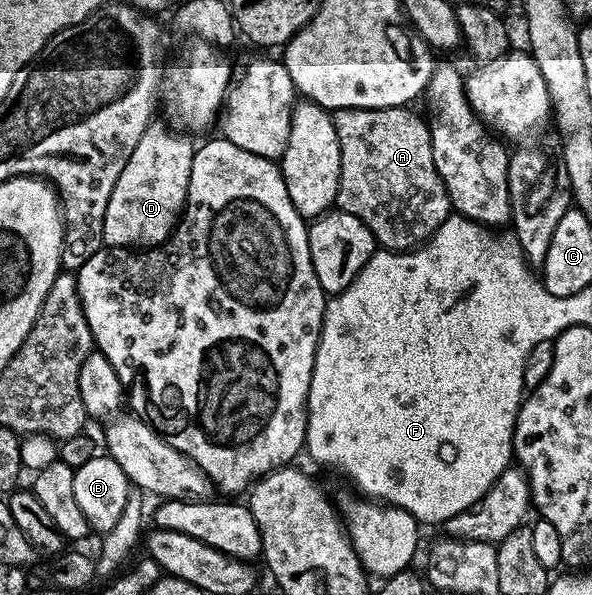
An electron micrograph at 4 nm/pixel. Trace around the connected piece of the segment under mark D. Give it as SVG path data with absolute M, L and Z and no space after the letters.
M151 125L139 137L135 153L123 165L111 201L107 201L107 217L103 217L103 244L107 247L148 249L160 247L173 233L182 211L191 177L191 161L195 150L184 134L168 126Z

